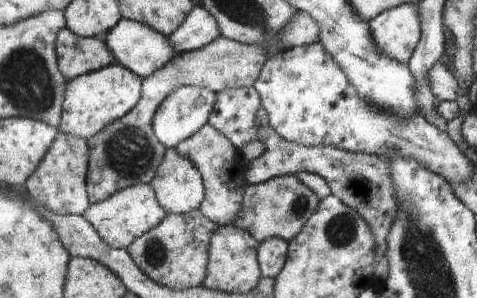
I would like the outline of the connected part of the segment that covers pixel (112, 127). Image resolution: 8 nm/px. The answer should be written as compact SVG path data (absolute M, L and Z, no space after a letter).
M221 35L211 44L205 46L205 48L184 52L183 54L179 53L170 64L163 66L159 72L153 73L150 77L144 79L142 97L139 104L129 114L110 124L105 130L102 130L99 134L88 140L91 148L87 179L90 203L92 205L102 203L119 191L137 186L138 184L151 184L155 175L158 173L159 167L162 165L168 149L155 134L154 118L159 107L166 101L166 98L170 94L173 94L181 87L188 87L189 85L207 87L216 93L230 88L253 87L262 73L263 65L266 64L266 60L270 56L267 48L268 46L265 43L257 43L256 45L246 44L239 41L232 41Z

